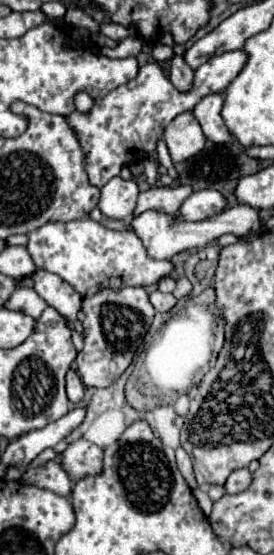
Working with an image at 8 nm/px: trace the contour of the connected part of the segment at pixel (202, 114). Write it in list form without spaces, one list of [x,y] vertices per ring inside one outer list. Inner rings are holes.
[[[214,93],[214,95],[206,95],[194,109],[194,117],[198,119],[204,135],[208,141],[212,143],[232,143],[232,135],[226,129],[222,117],[220,117],[220,109],[222,109],[222,95]]]

